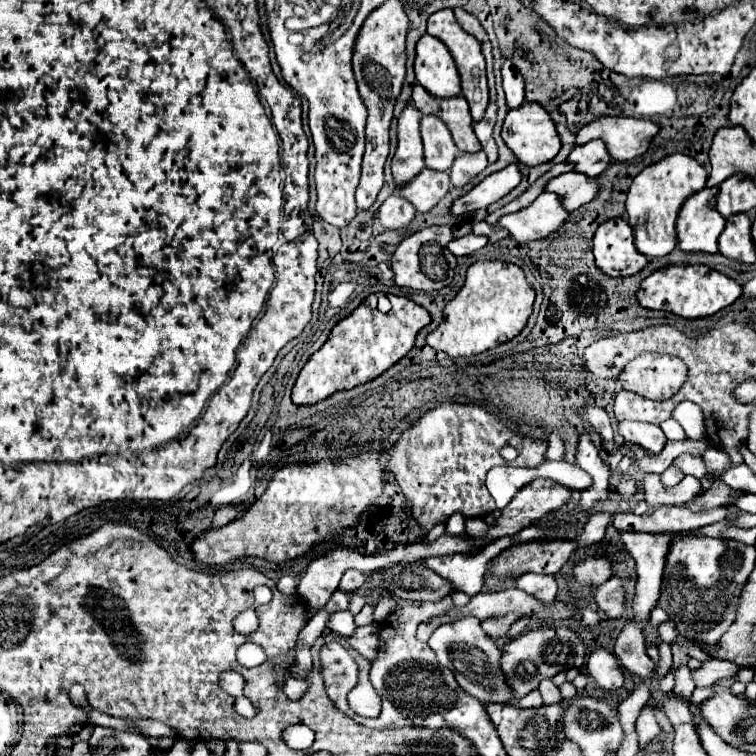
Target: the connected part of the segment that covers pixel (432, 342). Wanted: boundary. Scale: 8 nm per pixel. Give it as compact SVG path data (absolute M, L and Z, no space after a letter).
M477 261L467 271L467 281L445 307L441 325L427 335L427 345L451 357L471 357L499 343L511 341L523 331L533 313L535 291L527 285L523 271L505 261Z

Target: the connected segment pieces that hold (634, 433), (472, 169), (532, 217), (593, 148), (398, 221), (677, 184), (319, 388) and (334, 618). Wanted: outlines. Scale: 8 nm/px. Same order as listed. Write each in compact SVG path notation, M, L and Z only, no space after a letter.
M619 421L619 435L625 441L637 443L643 449L651 453L661 453L667 439L661 431L661 427L651 425L651 423L639 423L639 421Z
M477 151L477 153L461 153L453 167L449 169L451 175L451 183L455 187L465 187L467 183L471 183L483 169L487 167L487 155L485 151Z
M545 191L529 207L501 217L499 225L505 227L515 241L529 243L545 239L551 233L559 231L567 219L569 213L563 207L563 199L555 193Z
M595 139L585 145L577 145L567 161L575 165L575 171L583 171L585 175L597 177L611 165L611 155L605 143Z
M391 195L379 207L379 219L385 229L405 229L415 217L415 207L401 195Z
M673 153L661 159L659 163L649 165L643 169L631 183L631 189L627 193L627 215L629 225L635 235L635 247L645 257L663 257L671 253L677 247L677 231L675 221L679 215L681 205L687 197L701 191L707 185L707 173L705 169L687 155Z
M373 293L349 317L333 327L325 345L315 355L311 355L297 377L293 387L295 405L315 405L337 391L369 383L411 351L417 333L429 325L431 317L421 305L405 297L389 295L389 299L393 305L389 313L381 313L377 309L377 293Z
M351 611L333 613L333 615L327 619L327 629L331 629L331 631L337 633L337 635L351 637L353 631L355 631L355 625L353 625L353 613L351 613Z

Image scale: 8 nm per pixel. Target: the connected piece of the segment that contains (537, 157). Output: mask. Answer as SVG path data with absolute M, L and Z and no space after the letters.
M523 103L515 109L509 109L505 123L503 123L503 131L501 131L503 141L507 143L507 147L517 155L519 163L523 165L541 165L551 161L561 147L561 139L559 133L555 129L553 119L547 115L547 111L543 109L541 103Z

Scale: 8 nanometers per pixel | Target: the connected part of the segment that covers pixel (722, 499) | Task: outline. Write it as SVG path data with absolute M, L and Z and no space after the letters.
M715 479L713 485L697 499L697 501L689 501L685 507L689 511L707 511L707 509L715 509L715 507L721 507L723 503L731 501L733 497L737 497L739 491L733 491L729 485L725 485L723 481Z

